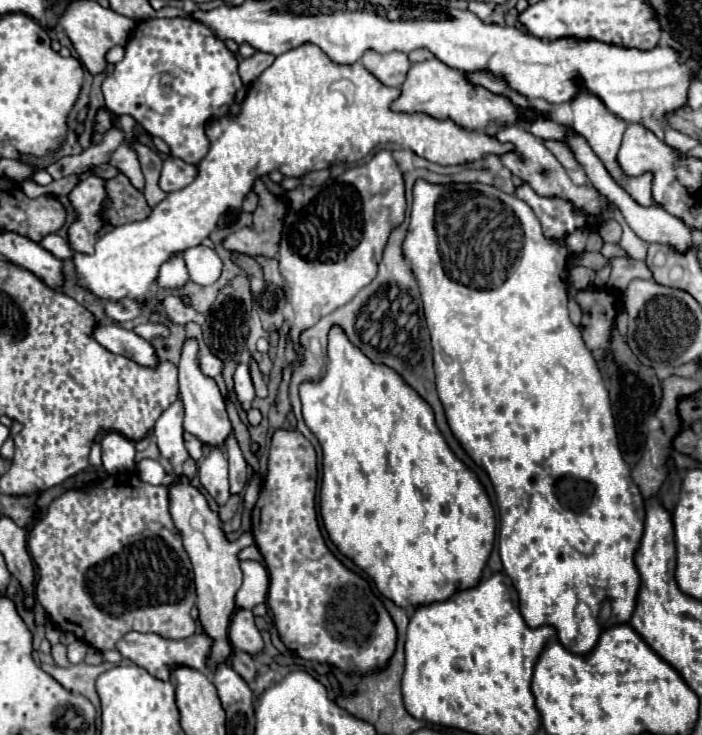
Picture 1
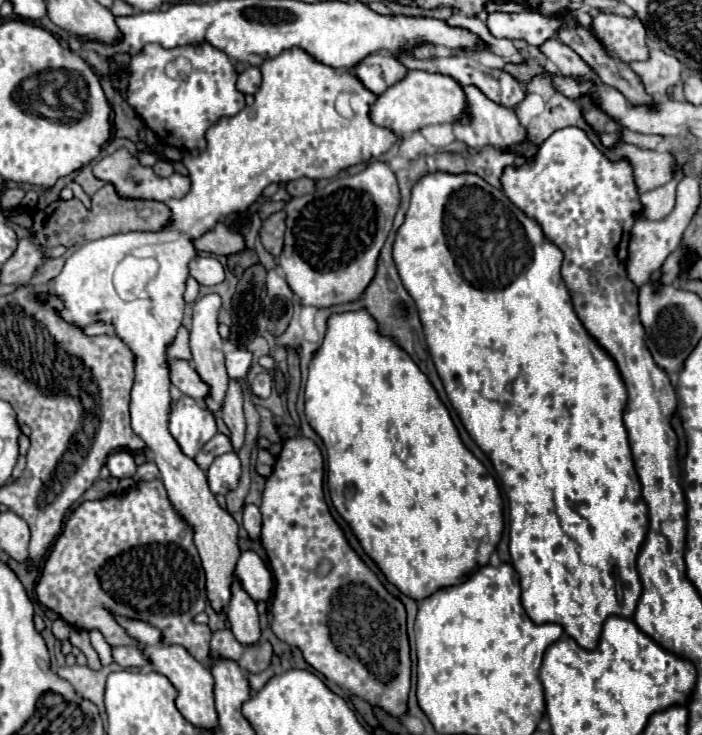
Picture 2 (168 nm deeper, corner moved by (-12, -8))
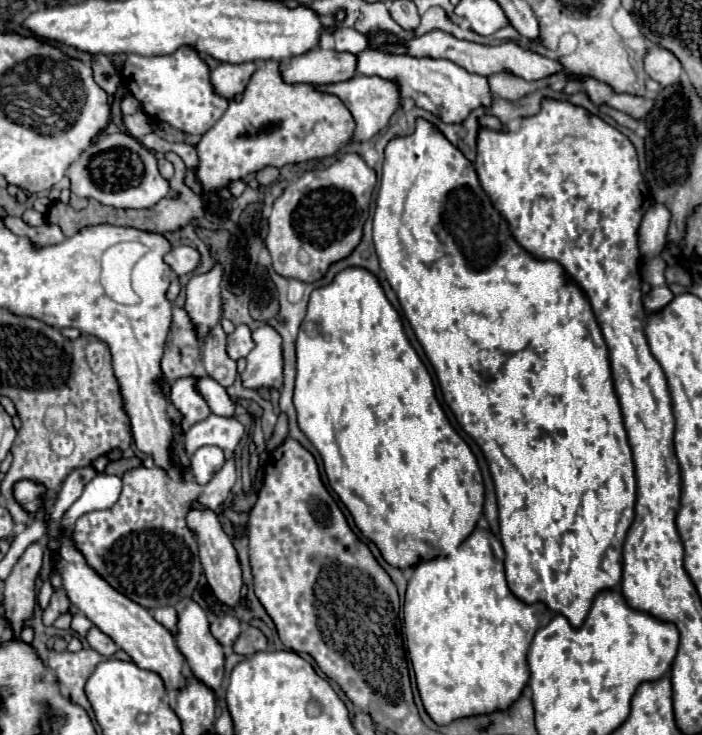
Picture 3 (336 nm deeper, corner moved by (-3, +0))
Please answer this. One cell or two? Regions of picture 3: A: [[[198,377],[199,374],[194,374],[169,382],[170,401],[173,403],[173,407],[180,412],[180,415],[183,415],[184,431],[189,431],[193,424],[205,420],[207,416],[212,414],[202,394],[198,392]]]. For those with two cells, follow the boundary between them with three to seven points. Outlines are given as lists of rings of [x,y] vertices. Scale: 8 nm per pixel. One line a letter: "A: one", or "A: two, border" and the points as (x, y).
A: one

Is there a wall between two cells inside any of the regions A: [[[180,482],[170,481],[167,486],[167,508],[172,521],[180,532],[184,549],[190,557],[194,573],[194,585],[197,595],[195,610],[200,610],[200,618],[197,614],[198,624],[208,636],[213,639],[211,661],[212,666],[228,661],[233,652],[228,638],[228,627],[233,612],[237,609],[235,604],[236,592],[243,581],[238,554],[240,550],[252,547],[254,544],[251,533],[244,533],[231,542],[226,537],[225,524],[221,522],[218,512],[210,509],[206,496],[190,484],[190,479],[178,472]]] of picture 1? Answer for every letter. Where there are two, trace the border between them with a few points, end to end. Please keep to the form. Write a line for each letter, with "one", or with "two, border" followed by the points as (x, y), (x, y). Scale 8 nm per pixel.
A: one

